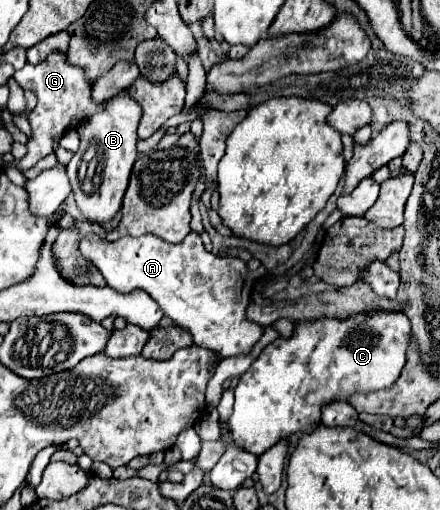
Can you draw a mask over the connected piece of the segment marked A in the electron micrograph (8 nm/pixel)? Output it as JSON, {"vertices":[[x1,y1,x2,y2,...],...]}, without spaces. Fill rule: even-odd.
{"vertices":[[190,231,182,243,166,243,162,237,152,233,142,237,122,237,118,241,106,241,104,237,90,233,80,241,78,251,82,253,82,257,92,261,102,271,106,283,112,289,120,293,144,289,160,305,164,315,168,315,176,325,192,333,196,345,212,349,220,357,248,353,262,335,262,326,246,317,246,307,252,299,254,283,258,283,258,279,262,279,268,273,266,267,250,271,246,261,238,257,222,257,222,255,208,253,202,243,202,237,196,231]]}

